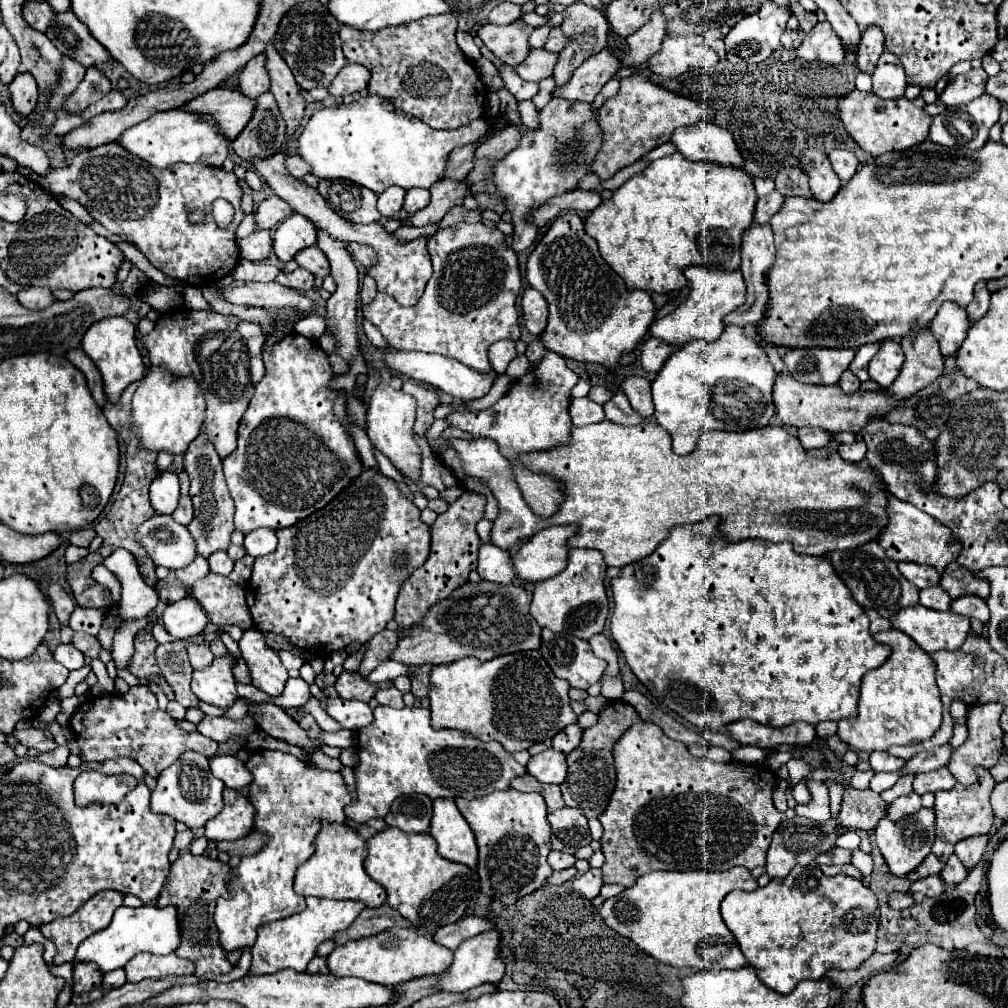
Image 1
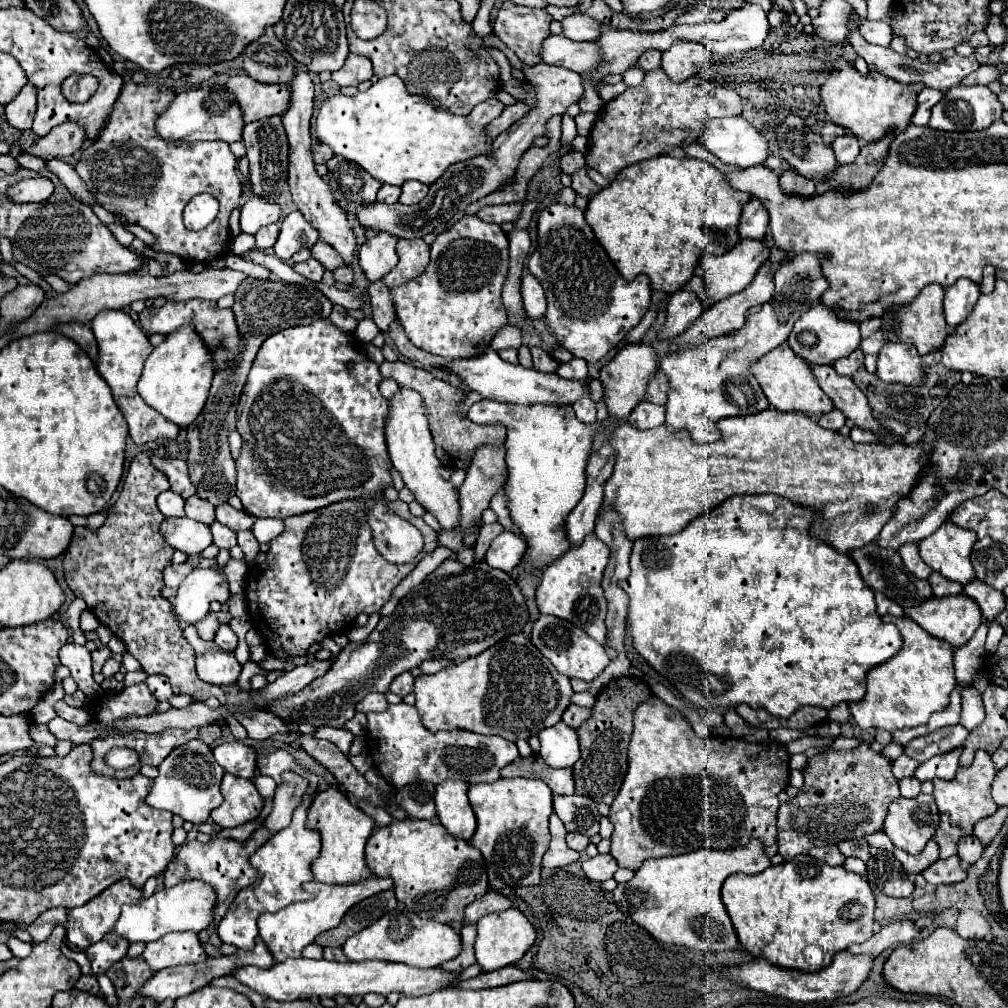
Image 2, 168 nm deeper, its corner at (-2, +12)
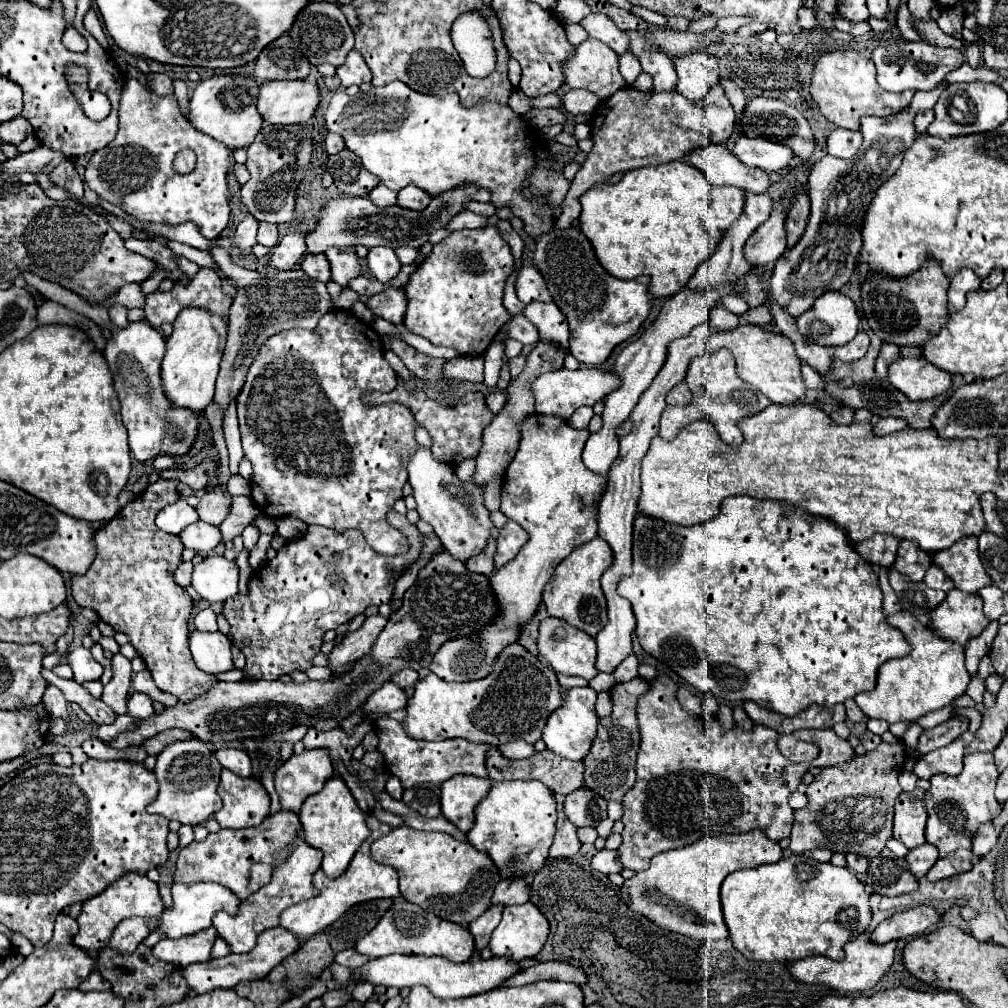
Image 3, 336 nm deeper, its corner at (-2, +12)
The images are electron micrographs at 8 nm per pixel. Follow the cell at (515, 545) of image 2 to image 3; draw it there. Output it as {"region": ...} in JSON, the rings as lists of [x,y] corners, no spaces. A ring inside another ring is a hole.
{"region":[[[508,522],[498,534],[498,550],[494,556],[496,568],[502,568],[510,560],[514,560],[526,542],[528,542],[528,532],[518,522]]]}

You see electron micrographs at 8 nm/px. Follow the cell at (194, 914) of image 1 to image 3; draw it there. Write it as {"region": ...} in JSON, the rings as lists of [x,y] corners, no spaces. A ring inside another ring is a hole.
{"region":[[[276,812],[268,816],[260,826],[242,828],[242,830],[226,830],[222,828],[216,834],[208,834],[204,842],[192,842],[182,848],[176,862],[174,882],[218,882],[230,888],[240,900],[258,892],[272,878],[274,866],[280,860],[288,858],[294,840],[300,836],[302,824],[294,812]]]}

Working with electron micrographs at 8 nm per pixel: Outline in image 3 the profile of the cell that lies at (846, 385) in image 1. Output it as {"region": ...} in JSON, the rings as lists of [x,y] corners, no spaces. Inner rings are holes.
{"region":[[[858,332],[848,344],[842,344],[840,348],[834,348],[834,356],[842,362],[854,362],[860,360],[870,344],[870,336],[866,332]]]}

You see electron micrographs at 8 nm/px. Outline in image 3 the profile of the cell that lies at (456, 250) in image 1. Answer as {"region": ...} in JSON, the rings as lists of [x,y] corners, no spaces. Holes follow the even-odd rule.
{"region":[[[494,226],[452,232],[442,242],[434,244],[432,252],[416,268],[416,272],[404,286],[408,298],[404,326],[410,332],[428,338],[434,346],[452,346],[462,356],[482,356],[490,346],[490,342],[494,340],[494,336],[498,334],[498,330],[510,318],[508,310],[502,304],[502,296],[506,278],[512,274],[512,270],[514,270],[514,256],[510,252],[510,246],[502,240],[502,236]]]}

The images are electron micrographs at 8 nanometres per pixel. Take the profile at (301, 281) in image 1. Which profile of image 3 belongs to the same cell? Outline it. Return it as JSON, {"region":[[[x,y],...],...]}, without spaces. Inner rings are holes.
{"region":[[[306,254],[300,268],[314,280],[320,282],[330,282],[330,264],[324,254]]]}

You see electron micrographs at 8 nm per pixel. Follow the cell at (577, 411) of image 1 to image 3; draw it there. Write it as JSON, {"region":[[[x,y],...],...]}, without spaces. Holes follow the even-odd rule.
{"region":[[[582,406],[582,408],[578,408],[578,410],[576,410],[576,412],[570,416],[568,424],[572,424],[572,428],[578,428],[578,430],[582,430],[582,428],[588,428],[588,422],[592,420],[592,416],[594,416],[592,408],[586,408],[586,406]]]}

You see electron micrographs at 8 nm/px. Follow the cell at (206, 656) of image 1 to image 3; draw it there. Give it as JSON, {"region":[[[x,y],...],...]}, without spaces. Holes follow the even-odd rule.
{"region":[[[202,608],[196,616],[194,616],[194,626],[196,630],[202,630],[202,632],[216,632],[218,626],[216,626],[216,614],[212,608]]]}

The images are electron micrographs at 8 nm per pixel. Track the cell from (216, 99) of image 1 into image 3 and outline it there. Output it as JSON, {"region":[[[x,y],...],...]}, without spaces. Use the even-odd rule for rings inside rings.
{"region":[[[266,82],[260,86],[258,110],[268,124],[308,124],[320,104],[316,82]]]}

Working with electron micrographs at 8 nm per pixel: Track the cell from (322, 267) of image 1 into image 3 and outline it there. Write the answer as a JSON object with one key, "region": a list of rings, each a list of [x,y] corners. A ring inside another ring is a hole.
{"region":[[[330,248],[326,250],[326,256],[332,268],[332,280],[340,286],[346,286],[352,278],[360,276],[362,268],[354,248]]]}

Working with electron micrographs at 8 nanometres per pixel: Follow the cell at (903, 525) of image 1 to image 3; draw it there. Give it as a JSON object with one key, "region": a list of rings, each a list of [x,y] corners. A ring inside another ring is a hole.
{"region":[[[968,536],[964,540],[958,540],[950,550],[940,550],[932,558],[962,592],[974,594],[980,588],[992,584],[992,578],[986,576],[986,570],[982,566],[976,538]]]}

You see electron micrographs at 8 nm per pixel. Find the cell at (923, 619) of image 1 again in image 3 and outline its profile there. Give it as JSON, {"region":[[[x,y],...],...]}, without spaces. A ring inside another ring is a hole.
{"region":[[[952,588],[946,600],[930,614],[930,626],[944,638],[966,646],[968,640],[980,636],[990,620],[982,612],[978,594],[964,594]]]}

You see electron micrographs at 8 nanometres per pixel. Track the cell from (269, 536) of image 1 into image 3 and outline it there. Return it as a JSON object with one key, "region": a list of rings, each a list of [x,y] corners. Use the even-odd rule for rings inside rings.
{"region":[[[262,534],[262,536],[260,536],[256,548],[254,548],[252,554],[250,554],[250,568],[252,568],[252,570],[260,568],[260,566],[266,562],[266,550],[268,550],[272,538],[274,538],[274,536],[270,536],[270,534]]]}

